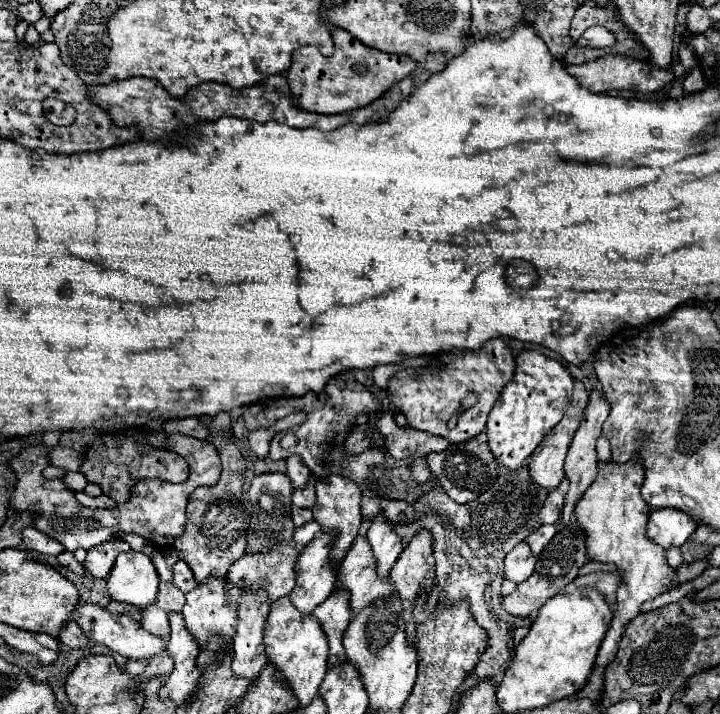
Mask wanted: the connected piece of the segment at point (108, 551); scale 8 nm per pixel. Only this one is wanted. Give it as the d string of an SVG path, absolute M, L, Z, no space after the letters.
M114 539L114 541L108 541L108 543L102 543L94 549L88 551L86 555L86 561L82 563L84 569L94 575L94 577L100 577L100 579L106 579L116 557L120 553L126 553L130 551L130 545L126 541L120 541L120 539Z

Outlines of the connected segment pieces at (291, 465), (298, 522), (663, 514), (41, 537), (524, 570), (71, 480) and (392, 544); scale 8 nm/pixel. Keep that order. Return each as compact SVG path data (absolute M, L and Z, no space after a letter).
M290 455L290 457L286 459L286 467L288 467L286 475L290 477L290 481L292 481L292 485L294 485L296 489L304 489L304 487L310 483L310 469L304 465L302 457Z
M292 507L292 521L296 527L306 525L308 521L312 521L312 511L310 509L300 509L300 507Z
M654 509L648 519L648 531L646 533L656 533L656 537L664 537L664 533L694 533L696 521L678 511L678 509Z
M26 527L26 529L24 529L24 547L26 547L26 549L34 549L34 551L44 553L44 555L54 555L54 557L66 551L64 545L60 545L58 541L50 539L48 535L40 533L40 531L34 529L34 527Z
M520 543L504 559L504 579L514 581L518 585L534 573L534 565L536 557L530 553L530 547L526 543Z
M76 471L76 473L66 473L64 475L64 483L72 489L72 491L84 491L84 487L86 487L86 477L80 473L80 471Z
M376 517L368 529L368 543L370 543L374 559L376 559L378 575L386 577L404 549L400 537L394 533L392 525L388 525L388 521L384 521L384 517Z

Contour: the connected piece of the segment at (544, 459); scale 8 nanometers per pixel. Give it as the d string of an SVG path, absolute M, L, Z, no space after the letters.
M582 381L574 383L574 395L564 419L544 437L530 457L530 477L546 491L552 491L564 479L564 457L576 429L582 423L588 405L588 391Z

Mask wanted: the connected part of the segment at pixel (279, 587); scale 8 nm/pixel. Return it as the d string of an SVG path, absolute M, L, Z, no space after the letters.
M288 543L284 547L278 547L274 551L264 551L258 555L242 555L228 571L226 581L228 585L240 585L240 593L264 589L268 595L268 603L274 603L280 597L290 595L290 591L296 585L296 575L294 575L294 563L296 563L296 549L294 543Z

